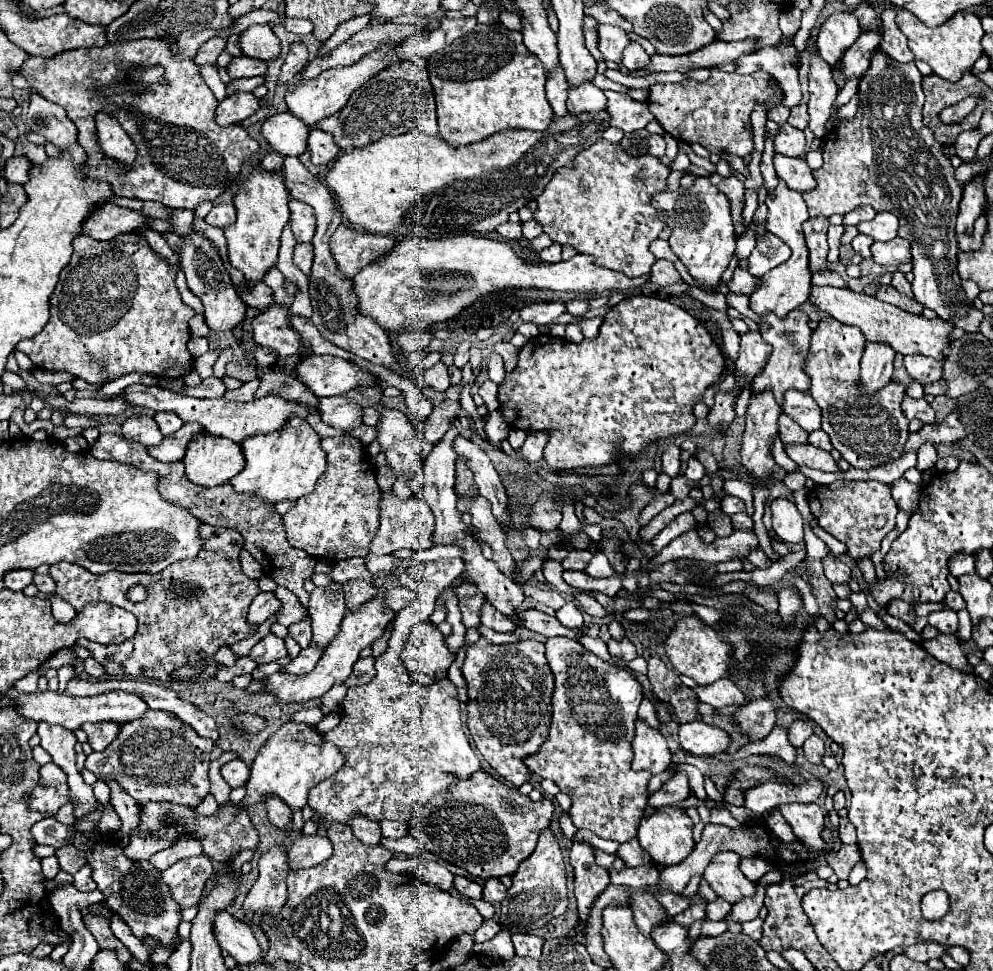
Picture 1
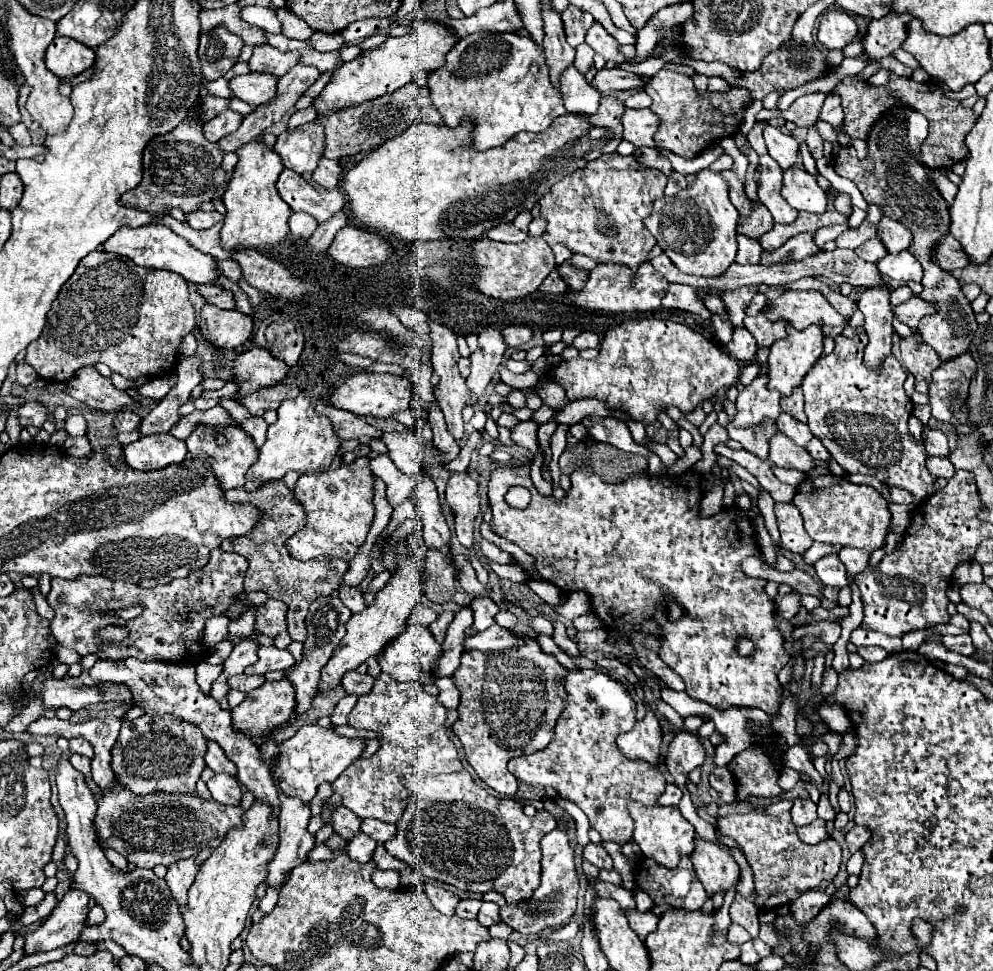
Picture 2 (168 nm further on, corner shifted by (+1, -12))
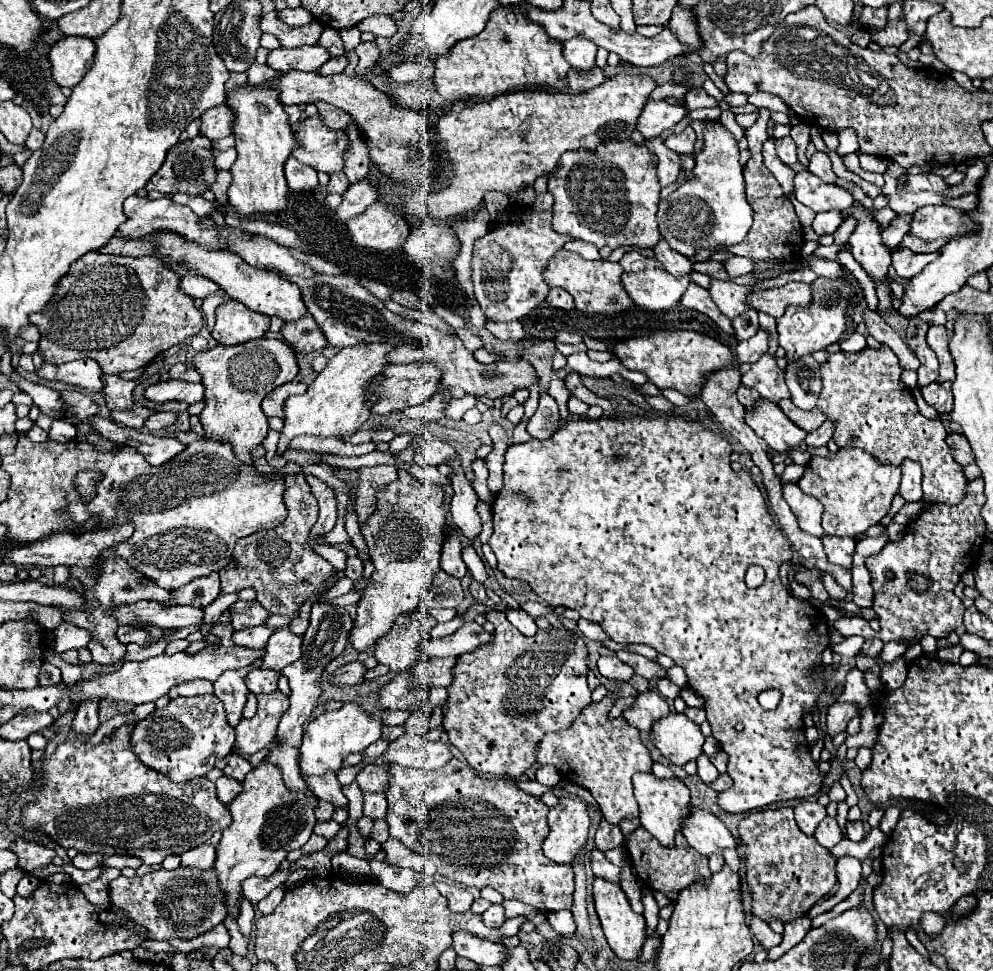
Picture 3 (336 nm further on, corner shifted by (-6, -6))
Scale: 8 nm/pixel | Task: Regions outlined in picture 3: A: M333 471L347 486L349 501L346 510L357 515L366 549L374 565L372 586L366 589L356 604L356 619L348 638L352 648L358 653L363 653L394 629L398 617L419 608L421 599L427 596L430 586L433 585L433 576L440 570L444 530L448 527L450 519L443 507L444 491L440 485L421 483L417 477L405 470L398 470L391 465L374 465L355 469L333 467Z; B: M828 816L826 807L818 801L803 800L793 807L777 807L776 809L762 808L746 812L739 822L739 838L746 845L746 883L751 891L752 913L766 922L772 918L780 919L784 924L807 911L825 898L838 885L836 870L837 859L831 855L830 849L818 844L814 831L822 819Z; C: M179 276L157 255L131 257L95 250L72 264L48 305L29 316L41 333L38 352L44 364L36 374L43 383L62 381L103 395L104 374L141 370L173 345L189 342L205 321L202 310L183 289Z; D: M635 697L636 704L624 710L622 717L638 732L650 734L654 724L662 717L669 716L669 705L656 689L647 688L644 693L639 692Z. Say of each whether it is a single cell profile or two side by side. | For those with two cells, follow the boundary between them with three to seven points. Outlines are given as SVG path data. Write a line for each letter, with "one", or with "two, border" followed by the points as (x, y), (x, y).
A: two, border (398, 470), (396, 477), (376, 494), (376, 509), (363, 528)
B: two, border (794, 808), (793, 816), (796, 824), (806, 834), (813, 836)
C: two, border (44, 364), (61, 365), (73, 359), (87, 357), (92, 358), (100, 366), (103, 374)
D: one

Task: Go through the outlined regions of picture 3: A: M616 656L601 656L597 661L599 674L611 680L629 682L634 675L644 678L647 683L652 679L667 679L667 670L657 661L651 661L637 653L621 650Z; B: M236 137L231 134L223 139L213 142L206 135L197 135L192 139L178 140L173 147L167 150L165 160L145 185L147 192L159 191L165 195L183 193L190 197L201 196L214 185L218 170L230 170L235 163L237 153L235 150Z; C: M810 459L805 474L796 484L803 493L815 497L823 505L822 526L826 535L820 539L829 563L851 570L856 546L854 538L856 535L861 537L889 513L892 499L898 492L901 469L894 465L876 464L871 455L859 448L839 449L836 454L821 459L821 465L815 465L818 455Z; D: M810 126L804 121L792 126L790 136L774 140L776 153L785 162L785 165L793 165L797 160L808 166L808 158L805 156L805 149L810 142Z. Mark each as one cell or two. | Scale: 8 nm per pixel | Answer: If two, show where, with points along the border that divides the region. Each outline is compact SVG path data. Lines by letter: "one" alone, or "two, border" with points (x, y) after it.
A: two, border (615, 656), (626, 662), (635, 674)
B: two, border (214, 142), (214, 164), (218, 169)
C: two, border (826, 534), (848, 535), (853, 538)
D: two, border (789, 136), (796, 145), (798, 159)

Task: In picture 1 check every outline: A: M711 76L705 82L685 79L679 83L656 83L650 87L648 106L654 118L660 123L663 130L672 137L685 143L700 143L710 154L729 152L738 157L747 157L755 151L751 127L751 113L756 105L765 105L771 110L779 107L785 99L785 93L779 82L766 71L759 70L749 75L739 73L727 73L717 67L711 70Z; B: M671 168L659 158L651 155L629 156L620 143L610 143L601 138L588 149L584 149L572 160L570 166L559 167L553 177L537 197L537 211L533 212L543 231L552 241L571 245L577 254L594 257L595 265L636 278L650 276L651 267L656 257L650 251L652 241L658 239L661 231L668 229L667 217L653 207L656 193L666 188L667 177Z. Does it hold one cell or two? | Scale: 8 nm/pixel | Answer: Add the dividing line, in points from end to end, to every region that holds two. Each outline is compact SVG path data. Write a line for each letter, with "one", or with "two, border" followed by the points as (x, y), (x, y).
A: one
B: one

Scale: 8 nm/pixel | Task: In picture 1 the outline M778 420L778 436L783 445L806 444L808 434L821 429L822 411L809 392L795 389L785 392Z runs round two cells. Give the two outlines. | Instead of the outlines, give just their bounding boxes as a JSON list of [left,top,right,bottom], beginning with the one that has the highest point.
[[782,389,822,434],[778,412,808,445]]

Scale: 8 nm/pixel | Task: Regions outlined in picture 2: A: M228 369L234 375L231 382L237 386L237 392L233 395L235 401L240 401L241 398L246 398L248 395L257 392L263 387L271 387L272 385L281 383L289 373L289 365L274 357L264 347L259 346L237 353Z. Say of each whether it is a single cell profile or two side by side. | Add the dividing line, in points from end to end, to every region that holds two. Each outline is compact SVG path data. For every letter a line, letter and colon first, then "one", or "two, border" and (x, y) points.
A: one

